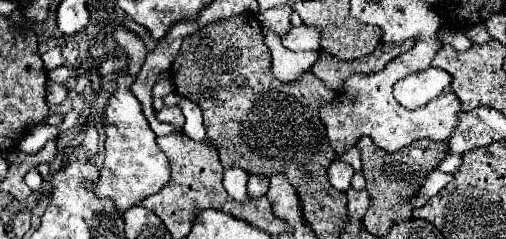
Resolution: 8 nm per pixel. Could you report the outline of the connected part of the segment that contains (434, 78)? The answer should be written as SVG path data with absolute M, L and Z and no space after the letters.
M429 68L421 74L411 74L395 86L395 98L401 106L415 110L437 98L445 88L451 86L451 78L445 70Z

